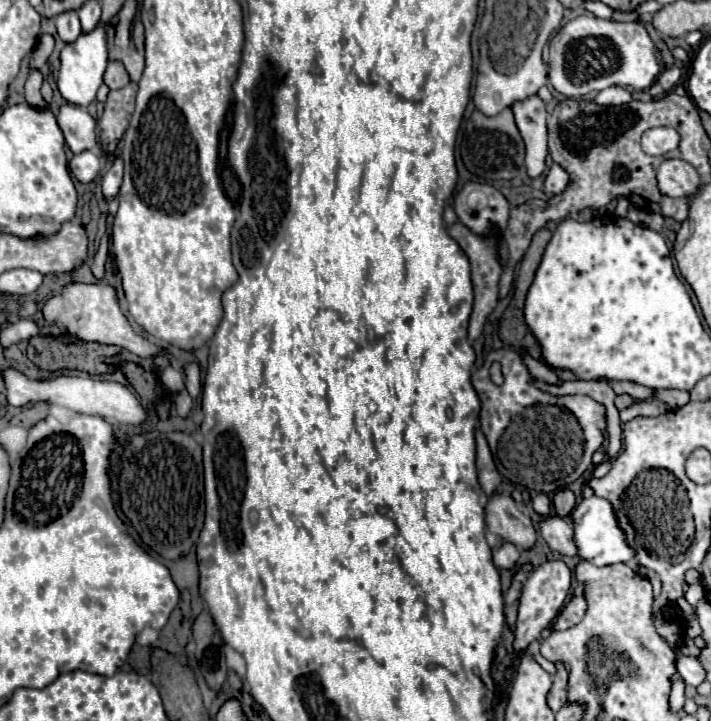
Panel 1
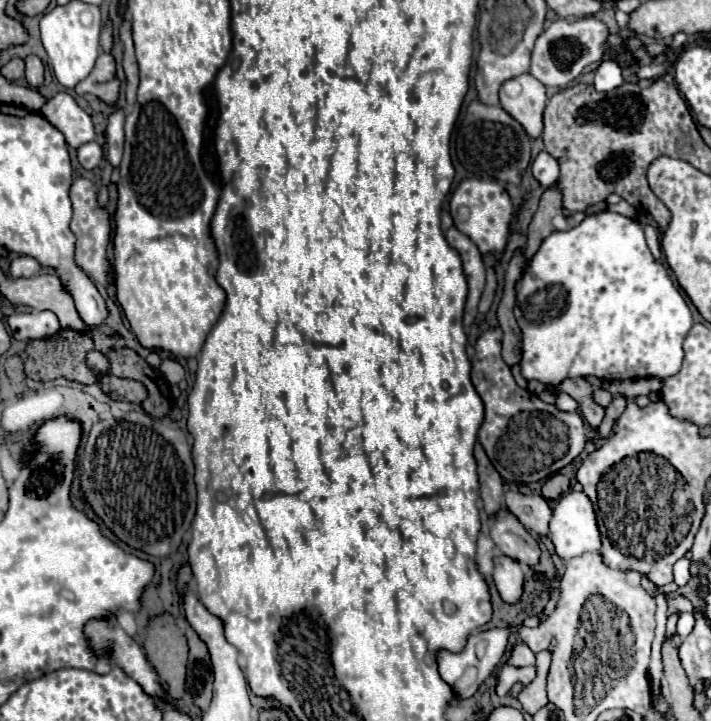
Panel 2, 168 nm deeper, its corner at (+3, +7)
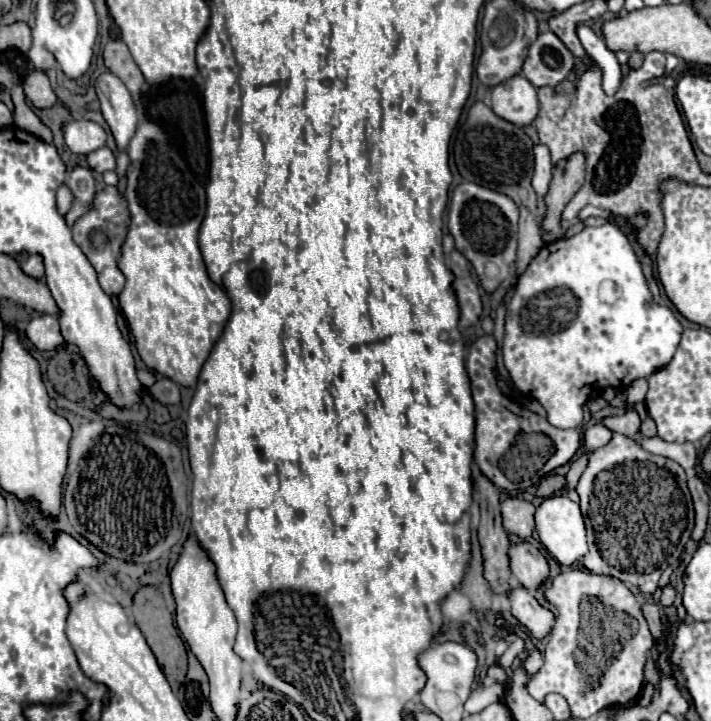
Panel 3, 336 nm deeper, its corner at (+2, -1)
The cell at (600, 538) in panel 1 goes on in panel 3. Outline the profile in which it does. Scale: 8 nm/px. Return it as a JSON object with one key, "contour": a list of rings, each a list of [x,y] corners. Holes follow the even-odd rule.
{"contour":[[[553,496],[541,502],[535,512],[535,524],[539,532],[541,544],[557,558],[561,566],[571,566],[579,562],[587,552],[587,536],[585,536],[585,520],[581,516],[581,508],[577,502],[567,496]]]}

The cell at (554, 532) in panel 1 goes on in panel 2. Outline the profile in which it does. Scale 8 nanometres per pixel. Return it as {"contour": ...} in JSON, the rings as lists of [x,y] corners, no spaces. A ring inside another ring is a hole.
{"contour":[[[506,492],[506,508],[522,522],[524,528],[536,534],[548,534],[552,508],[542,496],[524,496],[520,492]]]}

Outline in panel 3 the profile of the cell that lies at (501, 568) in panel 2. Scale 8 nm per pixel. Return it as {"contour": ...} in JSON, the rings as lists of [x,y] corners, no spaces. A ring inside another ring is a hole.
{"contour":[[[521,586],[509,588],[507,598],[511,604],[511,614],[517,618],[519,624],[523,624],[531,632],[533,638],[543,638],[549,634],[553,624],[553,614],[551,610],[545,610],[529,590]]]}

